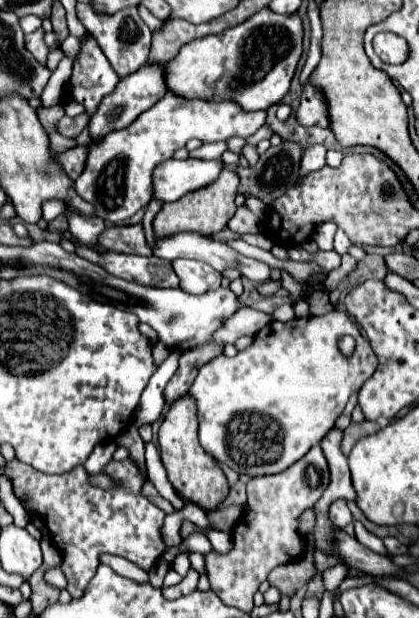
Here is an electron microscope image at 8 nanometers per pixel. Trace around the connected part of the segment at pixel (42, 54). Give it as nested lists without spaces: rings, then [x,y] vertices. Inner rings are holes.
[[[41,28],[35,30],[33,34],[27,34],[27,36],[25,36],[25,48],[37,58],[39,64],[45,66],[45,62],[47,62],[47,54],[49,54],[49,48],[47,48],[45,42],[43,42],[43,30],[41,30]]]

